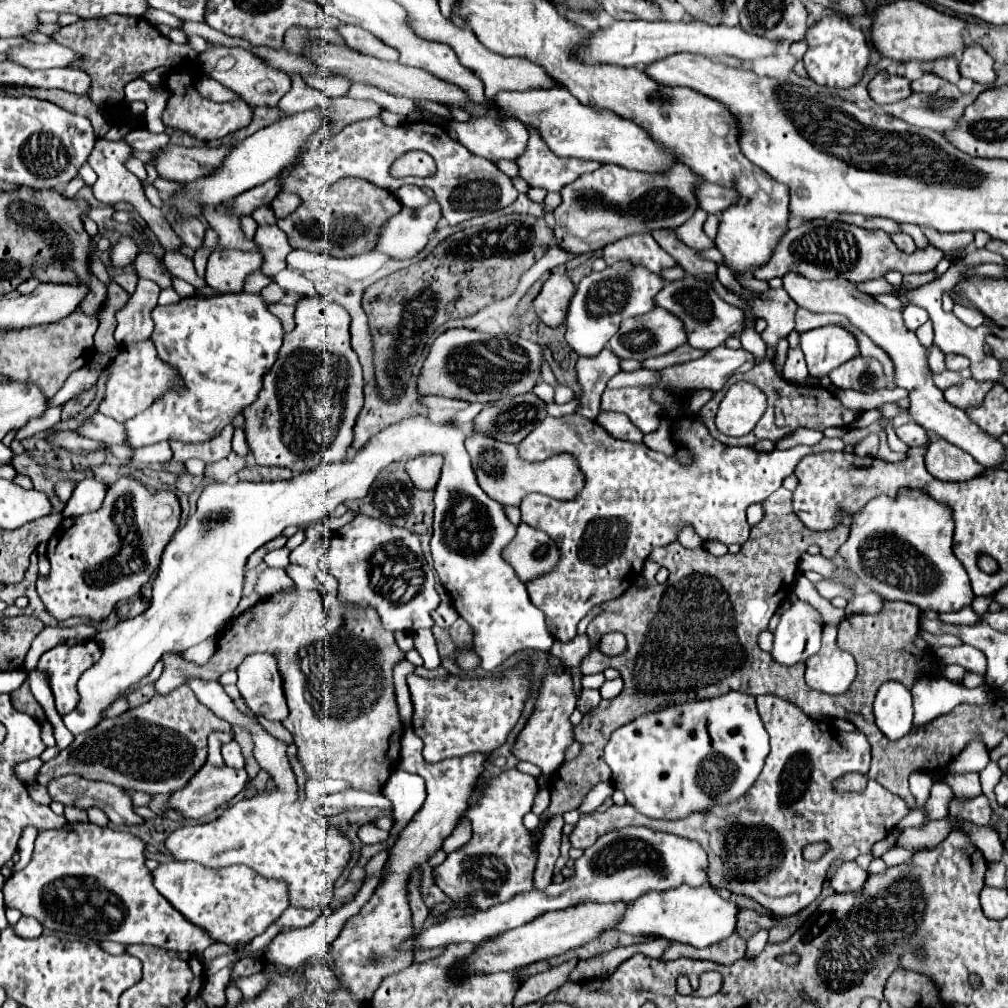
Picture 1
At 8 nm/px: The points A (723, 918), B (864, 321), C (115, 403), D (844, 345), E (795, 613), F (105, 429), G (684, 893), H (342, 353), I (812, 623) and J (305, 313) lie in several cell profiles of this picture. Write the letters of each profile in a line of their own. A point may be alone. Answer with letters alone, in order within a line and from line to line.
A G
B
C
D
E I
F
H J

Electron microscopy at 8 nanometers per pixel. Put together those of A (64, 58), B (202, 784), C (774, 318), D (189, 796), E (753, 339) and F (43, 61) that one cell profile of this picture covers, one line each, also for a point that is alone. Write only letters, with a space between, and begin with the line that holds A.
A F
B D
C
E

